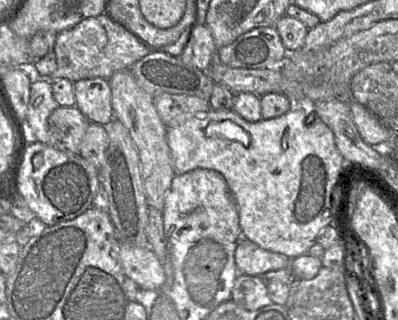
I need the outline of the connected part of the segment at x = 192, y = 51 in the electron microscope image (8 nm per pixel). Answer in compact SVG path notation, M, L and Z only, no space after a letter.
M196 23L180 58L182 61L202 71L208 71L217 58L217 45L210 29L204 23Z

